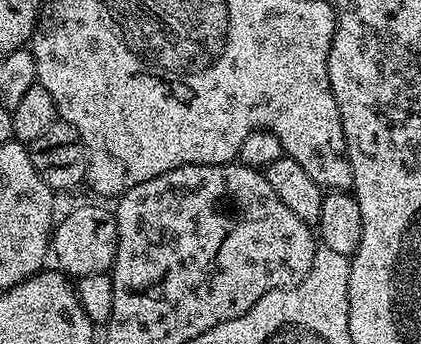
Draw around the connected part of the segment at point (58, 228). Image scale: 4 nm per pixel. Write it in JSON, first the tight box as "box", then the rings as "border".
{"box":[49,205,117,279],"border":[[[79,205],[58,218],[49,242],[50,252],[60,270],[72,279],[106,273],[117,255],[117,219],[103,205]]]}

